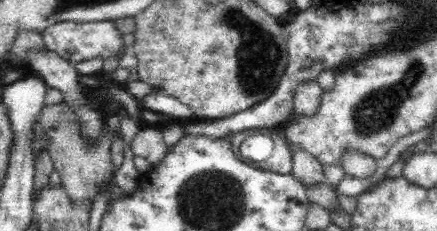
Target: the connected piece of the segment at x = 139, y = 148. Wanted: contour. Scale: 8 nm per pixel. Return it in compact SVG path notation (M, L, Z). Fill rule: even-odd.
M146 124L129 140L129 149L133 156L143 156L150 164L159 162L167 148L163 141L162 129Z

